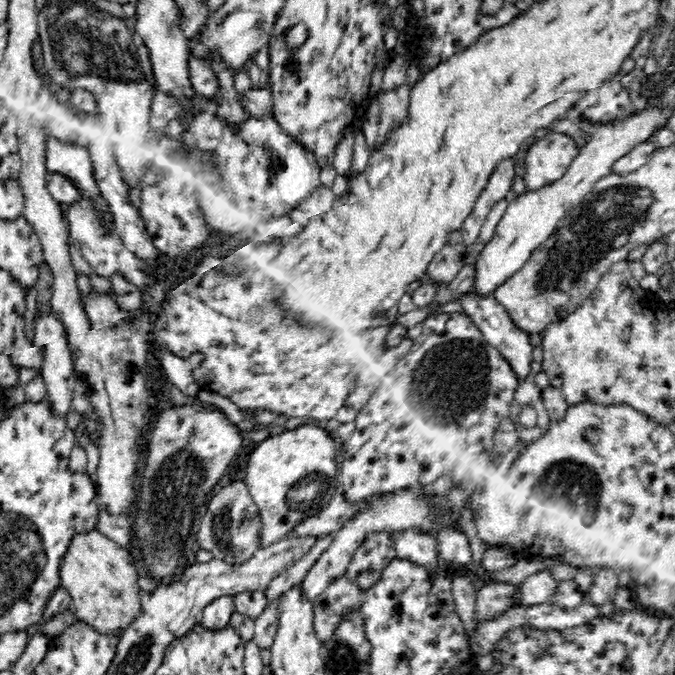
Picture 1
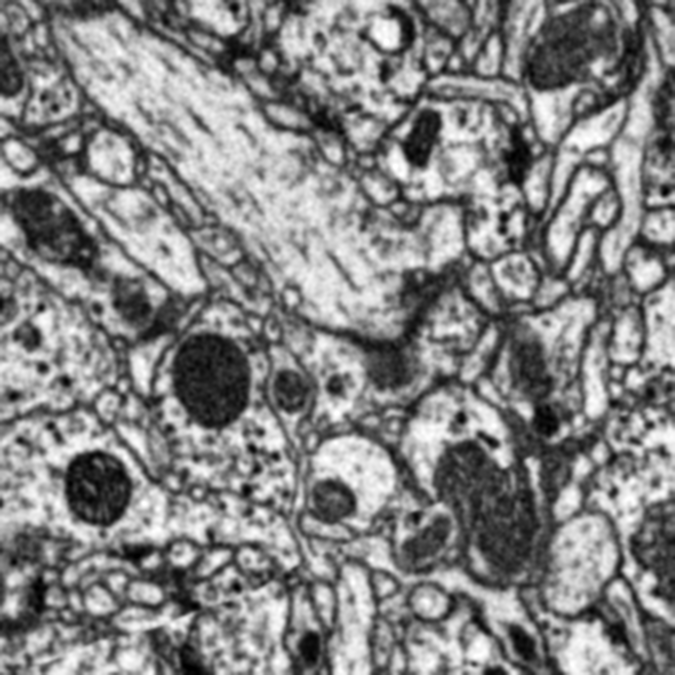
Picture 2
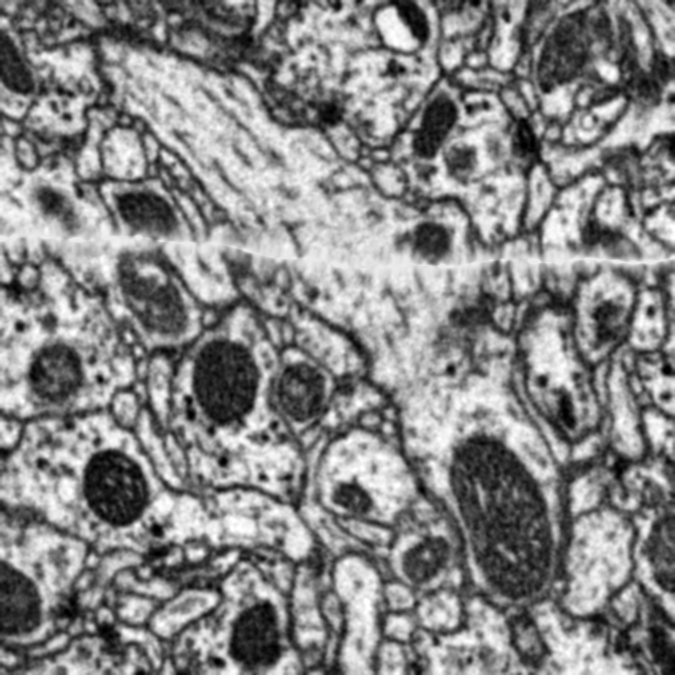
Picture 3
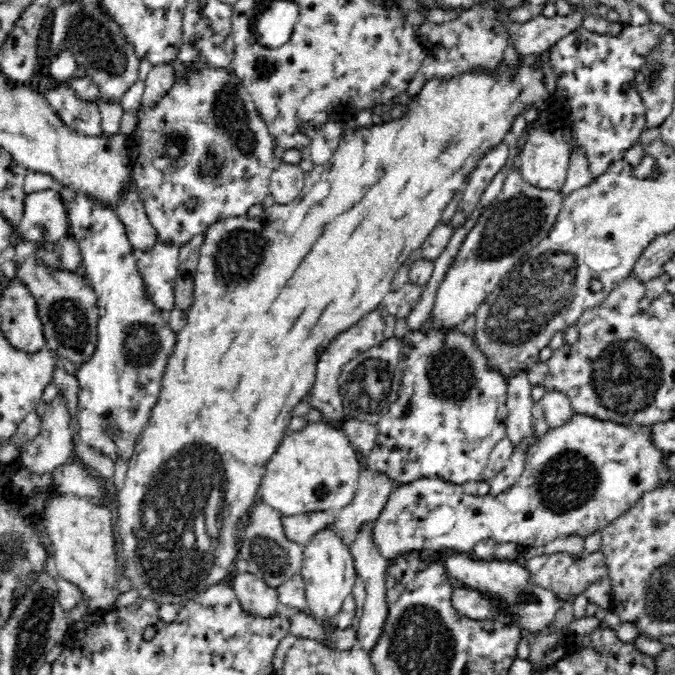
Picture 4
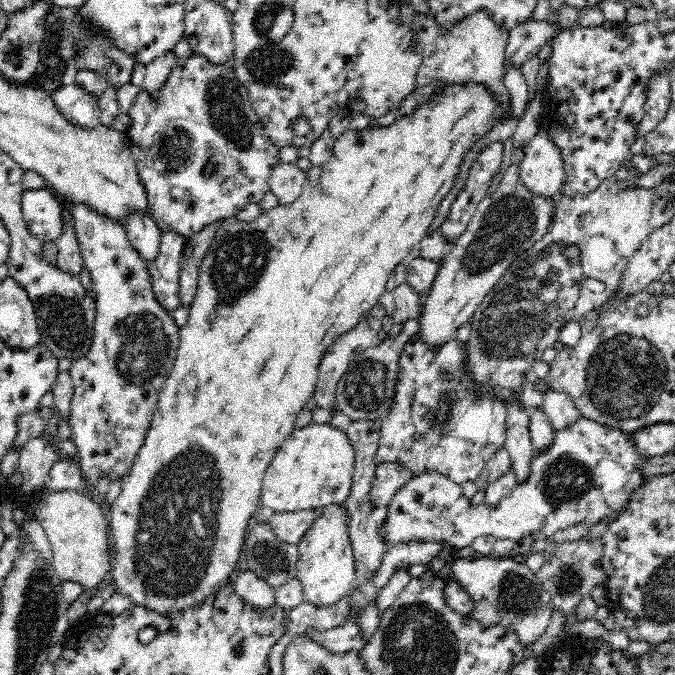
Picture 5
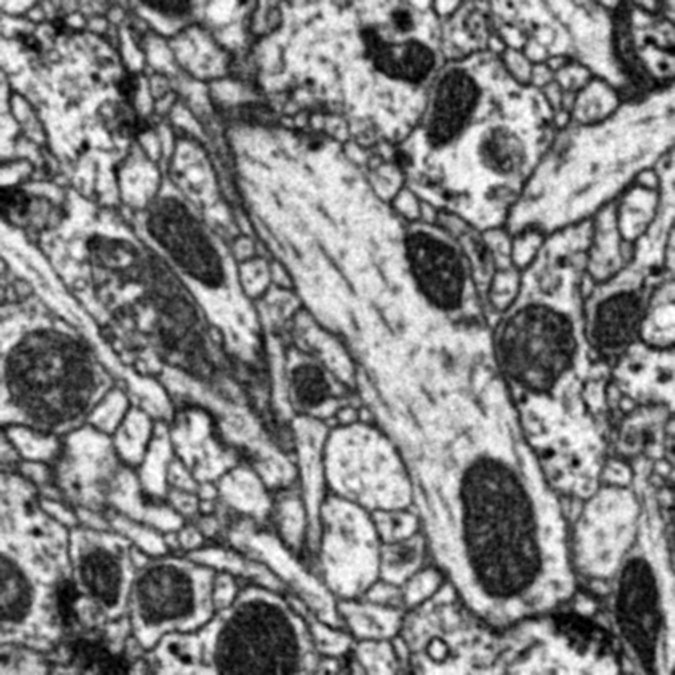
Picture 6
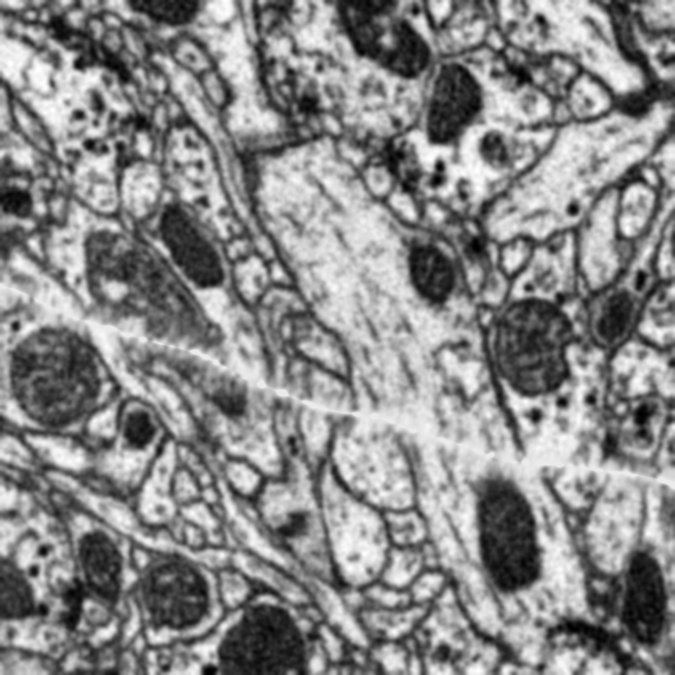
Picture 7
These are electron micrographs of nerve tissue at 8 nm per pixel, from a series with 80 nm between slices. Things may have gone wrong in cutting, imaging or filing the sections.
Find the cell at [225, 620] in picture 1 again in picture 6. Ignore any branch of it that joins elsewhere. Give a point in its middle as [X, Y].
[419, 589]

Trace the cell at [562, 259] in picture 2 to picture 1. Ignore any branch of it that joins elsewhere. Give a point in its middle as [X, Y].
[71, 161]

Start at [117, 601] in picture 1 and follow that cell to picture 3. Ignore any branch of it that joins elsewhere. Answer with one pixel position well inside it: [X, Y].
[601, 560]

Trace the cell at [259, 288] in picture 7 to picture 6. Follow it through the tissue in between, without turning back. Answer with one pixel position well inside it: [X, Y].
[255, 274]

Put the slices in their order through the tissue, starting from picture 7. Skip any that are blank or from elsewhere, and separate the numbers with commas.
7, 6, 5, 4, 3, 2, 1

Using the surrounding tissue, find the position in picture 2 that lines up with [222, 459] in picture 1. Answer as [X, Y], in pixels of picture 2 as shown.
[424, 462]

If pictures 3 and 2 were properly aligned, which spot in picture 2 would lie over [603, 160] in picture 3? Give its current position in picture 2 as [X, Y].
[602, 165]

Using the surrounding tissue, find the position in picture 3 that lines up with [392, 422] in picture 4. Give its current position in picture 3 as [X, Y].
[280, 429]

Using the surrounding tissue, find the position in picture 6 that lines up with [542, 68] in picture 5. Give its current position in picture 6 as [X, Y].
[132, 68]

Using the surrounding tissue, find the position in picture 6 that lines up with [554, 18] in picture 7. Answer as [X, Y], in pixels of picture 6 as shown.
[559, 19]

